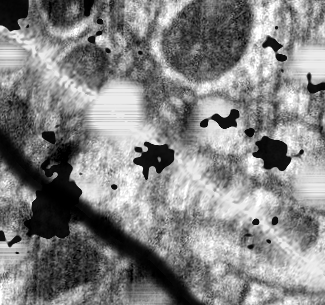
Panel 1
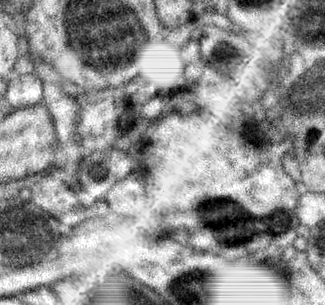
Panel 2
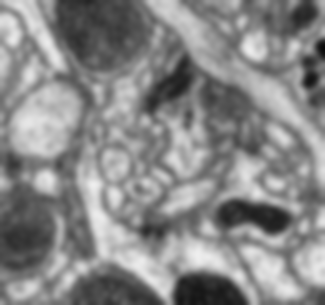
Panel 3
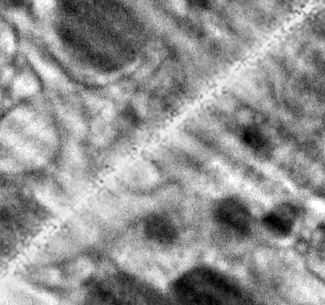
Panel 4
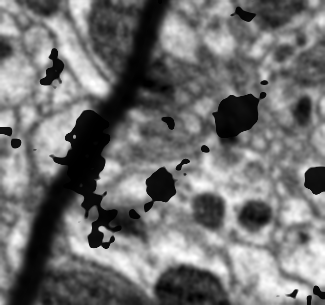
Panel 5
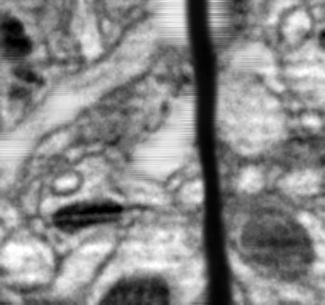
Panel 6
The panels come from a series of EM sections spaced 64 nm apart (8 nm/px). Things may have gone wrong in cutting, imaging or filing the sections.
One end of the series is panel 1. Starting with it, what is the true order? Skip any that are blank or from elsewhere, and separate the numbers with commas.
1, 2, 4, 5, 3, 6

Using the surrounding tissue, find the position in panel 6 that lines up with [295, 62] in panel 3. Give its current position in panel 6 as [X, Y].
[53, 62]

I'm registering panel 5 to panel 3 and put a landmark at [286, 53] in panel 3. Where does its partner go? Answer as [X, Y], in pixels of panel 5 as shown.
[260, 42]

